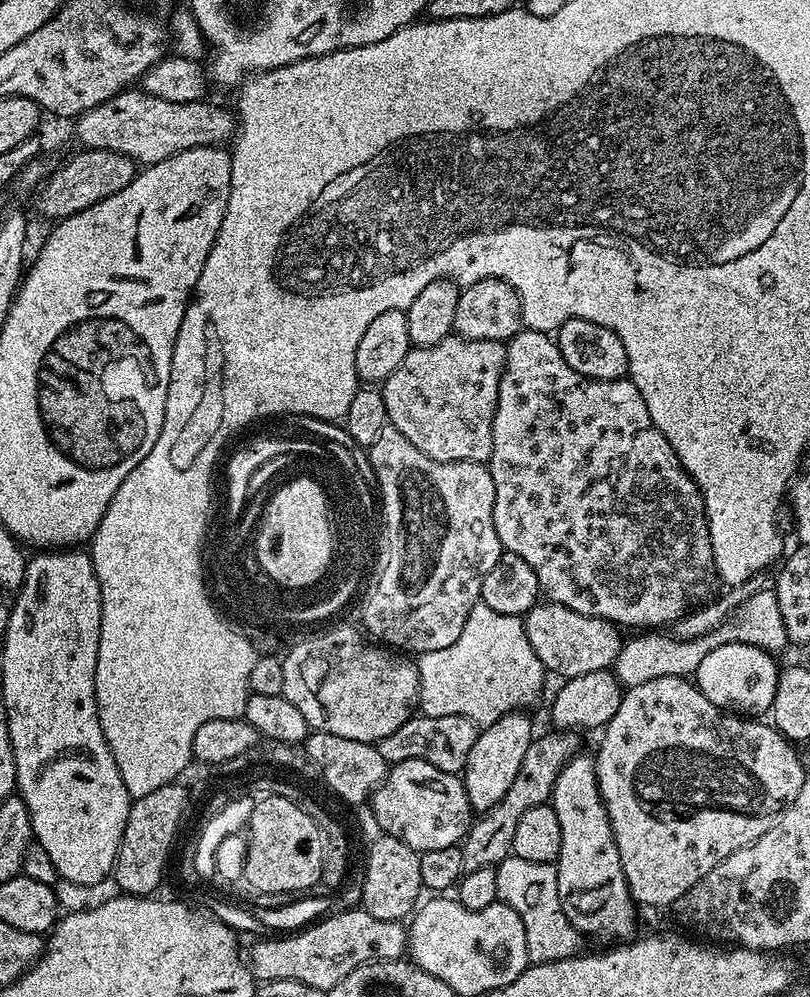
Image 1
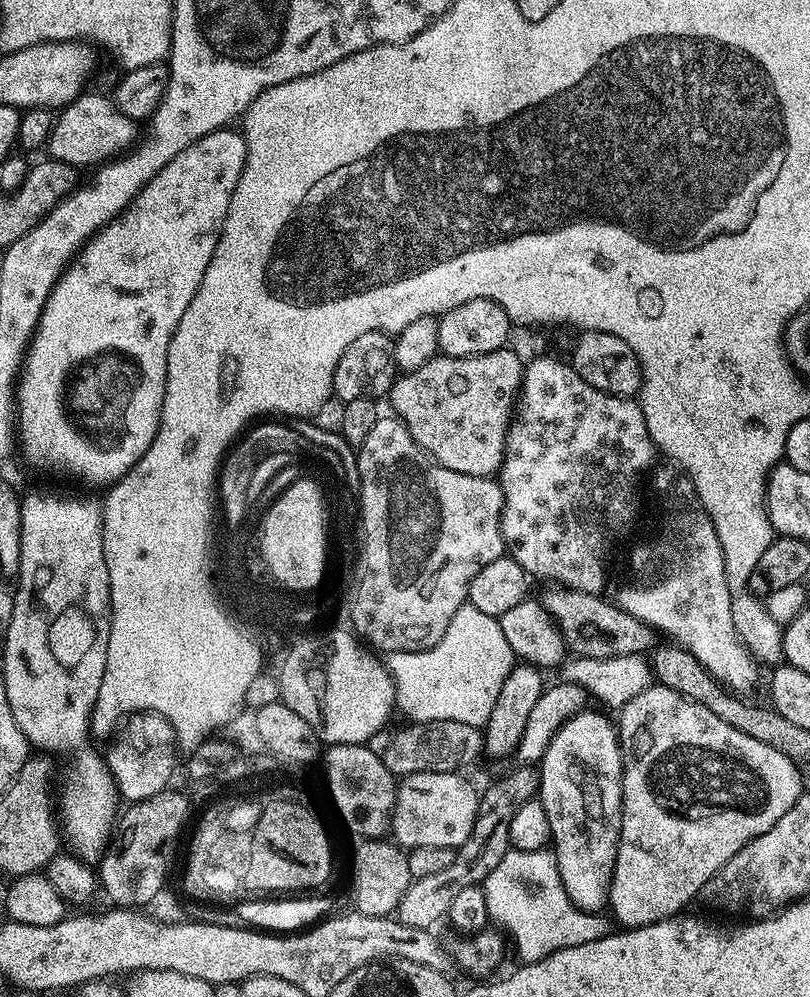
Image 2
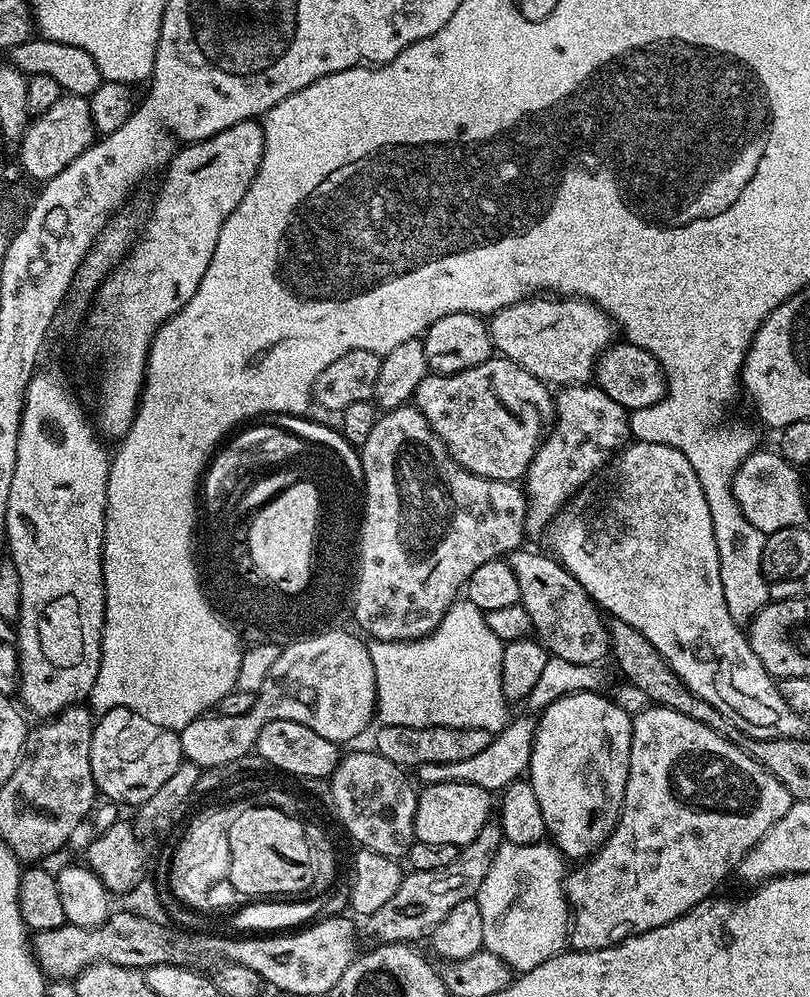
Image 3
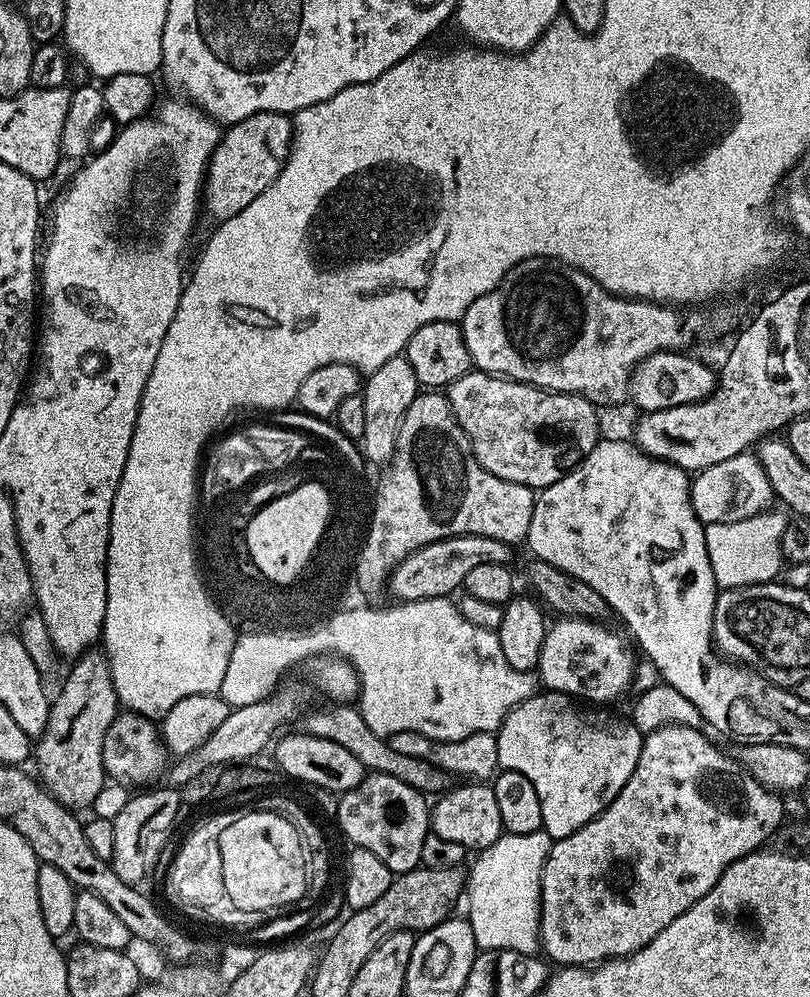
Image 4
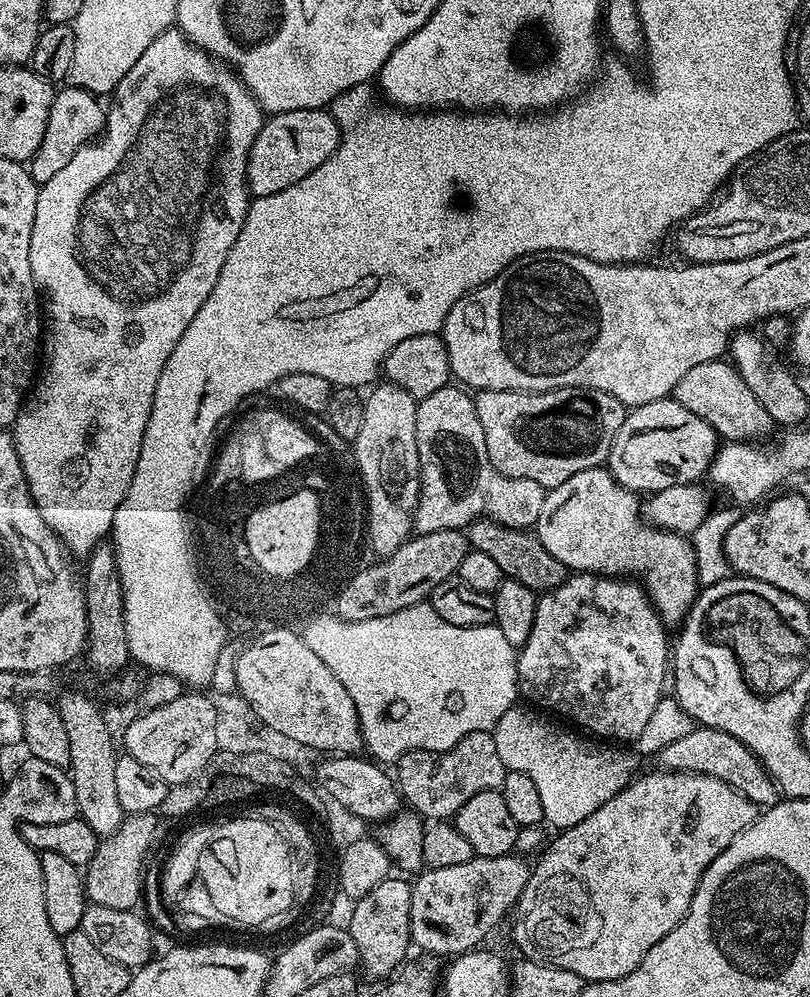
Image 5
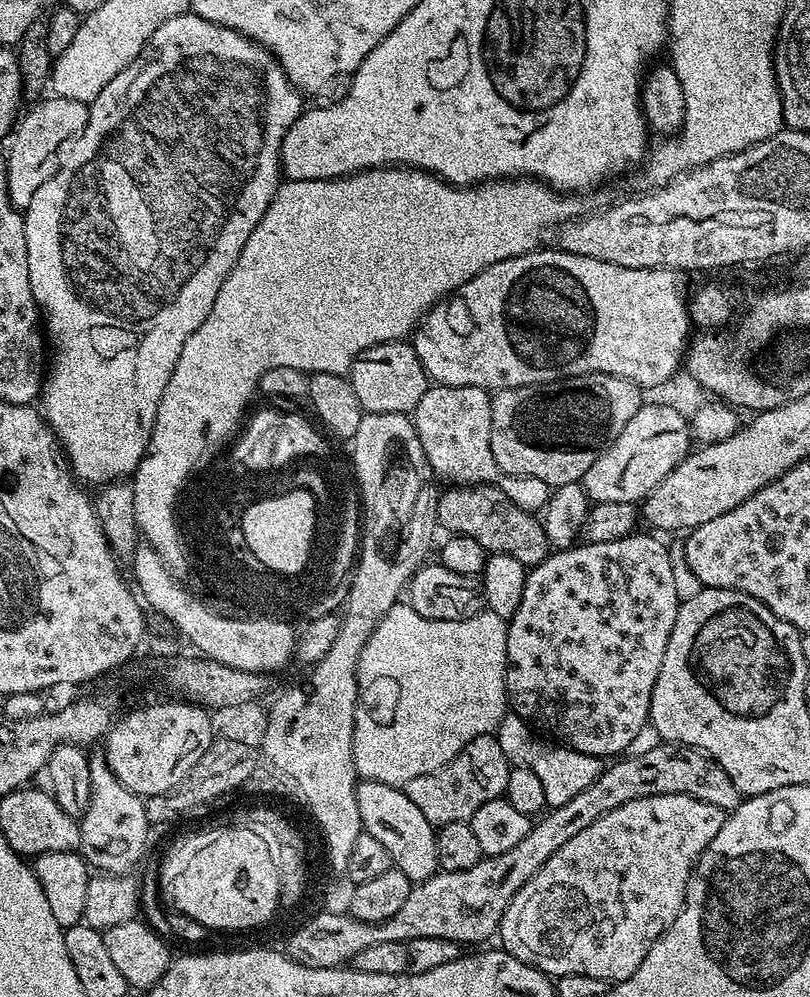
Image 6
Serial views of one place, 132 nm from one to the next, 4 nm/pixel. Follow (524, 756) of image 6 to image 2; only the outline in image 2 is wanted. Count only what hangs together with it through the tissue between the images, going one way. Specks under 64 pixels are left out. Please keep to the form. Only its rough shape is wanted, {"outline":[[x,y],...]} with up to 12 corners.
{"outline":[[585,710],[540,759],[566,894],[601,911],[620,845],[618,728]]}

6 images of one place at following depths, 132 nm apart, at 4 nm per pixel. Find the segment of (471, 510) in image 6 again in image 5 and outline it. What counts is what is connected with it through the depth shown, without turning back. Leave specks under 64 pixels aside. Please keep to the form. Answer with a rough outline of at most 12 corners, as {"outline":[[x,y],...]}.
{"outline":[[481,518],[466,535],[531,592],[567,580],[535,531]]}

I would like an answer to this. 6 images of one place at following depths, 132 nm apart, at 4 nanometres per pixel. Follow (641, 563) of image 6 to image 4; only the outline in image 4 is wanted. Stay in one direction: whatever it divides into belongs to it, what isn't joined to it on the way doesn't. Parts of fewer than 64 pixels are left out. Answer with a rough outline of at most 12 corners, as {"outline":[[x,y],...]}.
{"outline":[[600,620],[547,625],[549,692],[608,706],[631,686],[633,645]]}

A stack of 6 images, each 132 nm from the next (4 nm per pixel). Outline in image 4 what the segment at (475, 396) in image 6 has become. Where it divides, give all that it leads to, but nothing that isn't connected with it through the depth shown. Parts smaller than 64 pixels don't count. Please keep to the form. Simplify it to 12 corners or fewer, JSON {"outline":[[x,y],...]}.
{"outline":[[424,390],[374,488],[366,592],[422,546],[527,541],[536,492],[490,474]]}

